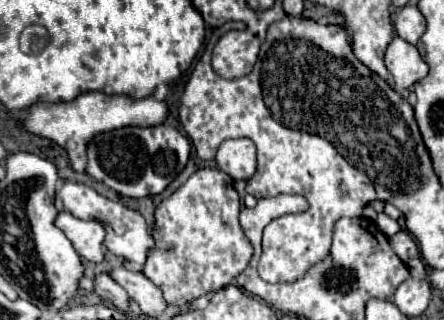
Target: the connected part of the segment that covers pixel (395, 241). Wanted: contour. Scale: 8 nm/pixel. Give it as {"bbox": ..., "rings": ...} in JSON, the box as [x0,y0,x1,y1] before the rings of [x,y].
{"bbox":[390,230,418,262],"rings":[[[400,230],[398,234],[394,234],[394,238],[390,238],[390,246],[392,246],[392,250],[398,254],[398,258],[402,262],[408,262],[418,252],[416,240],[408,232],[404,232],[404,230]]]}

